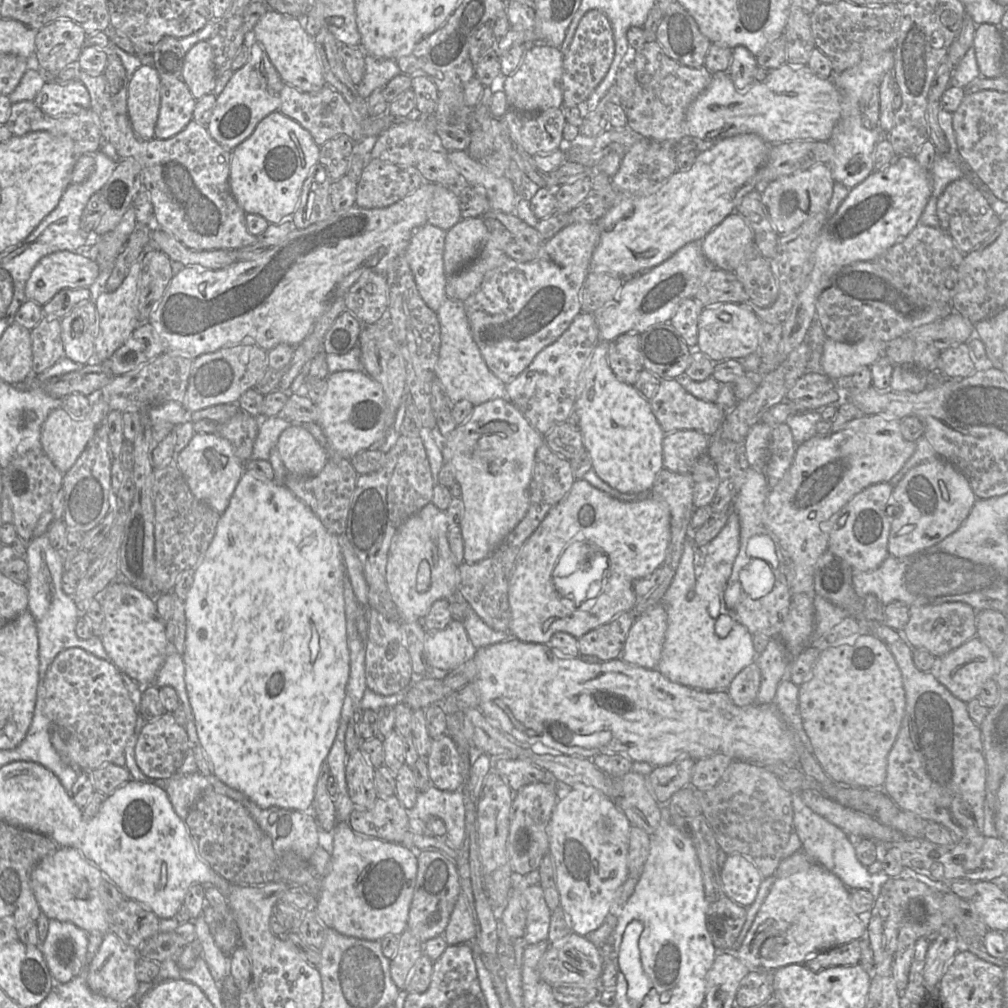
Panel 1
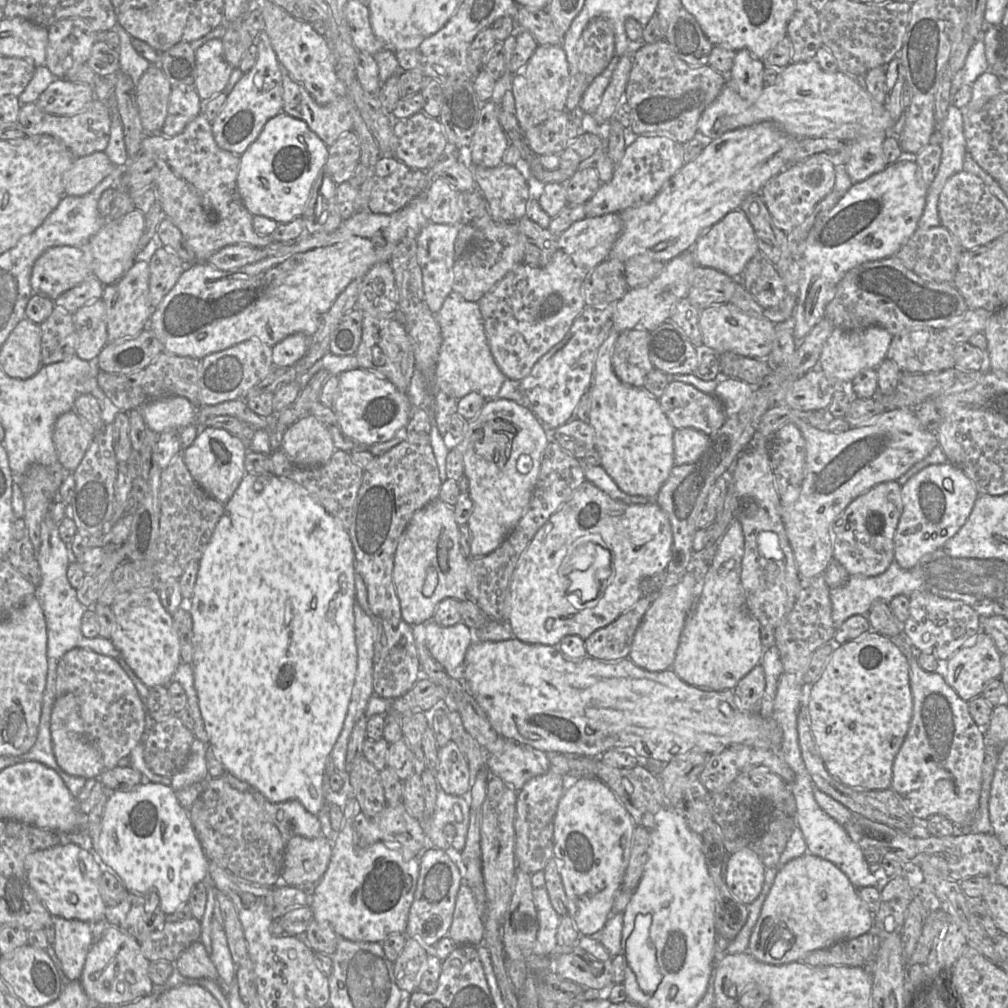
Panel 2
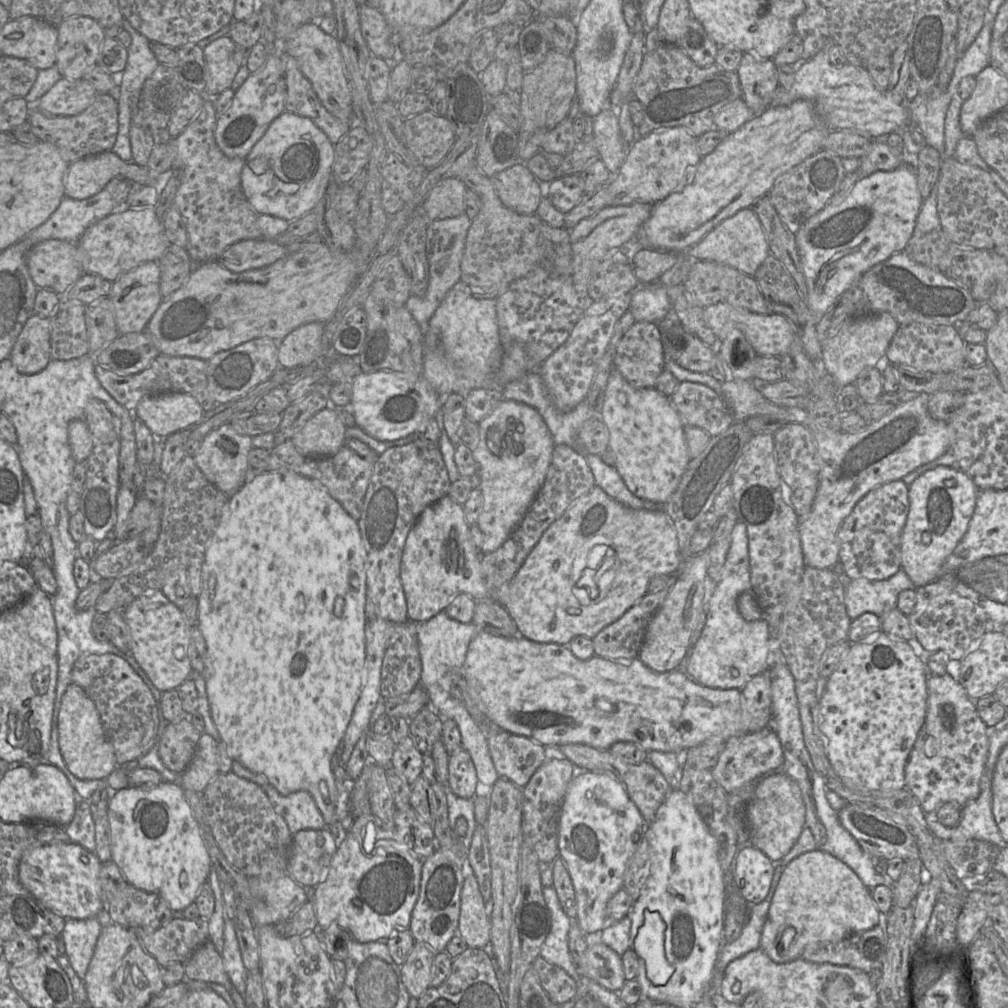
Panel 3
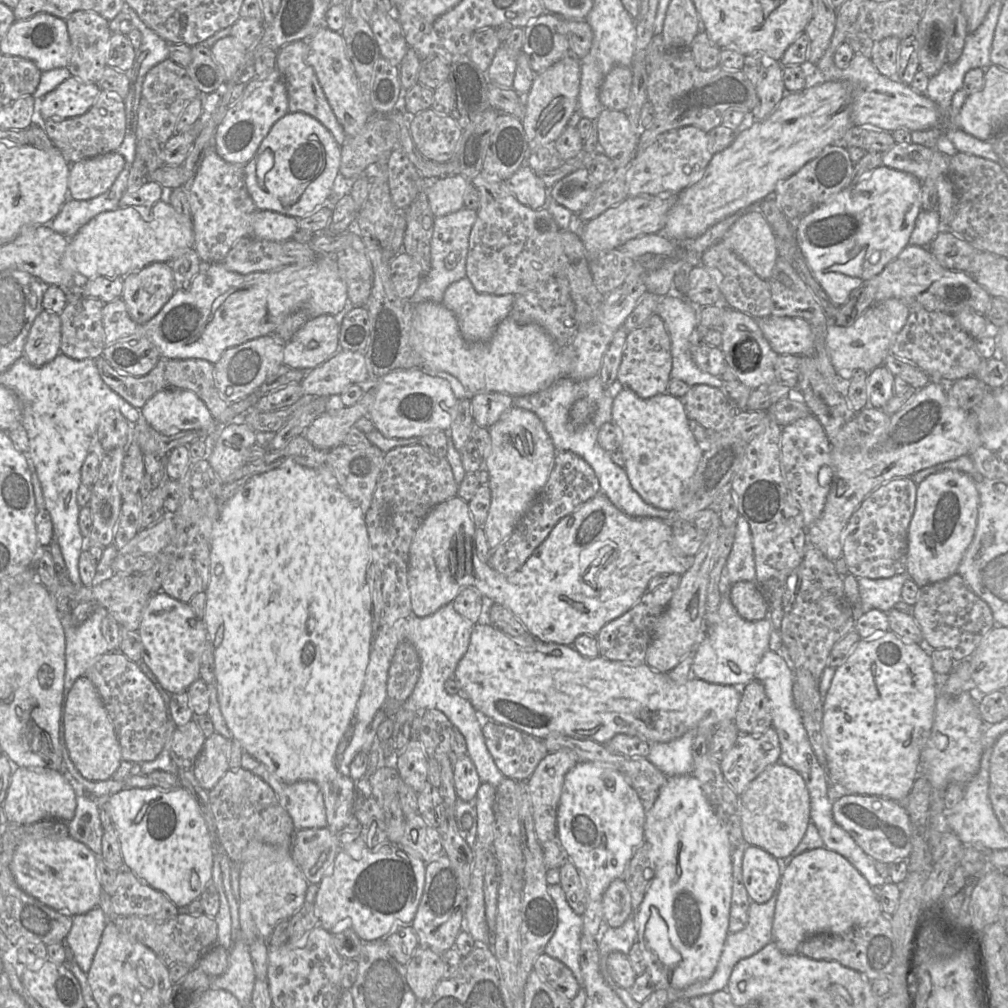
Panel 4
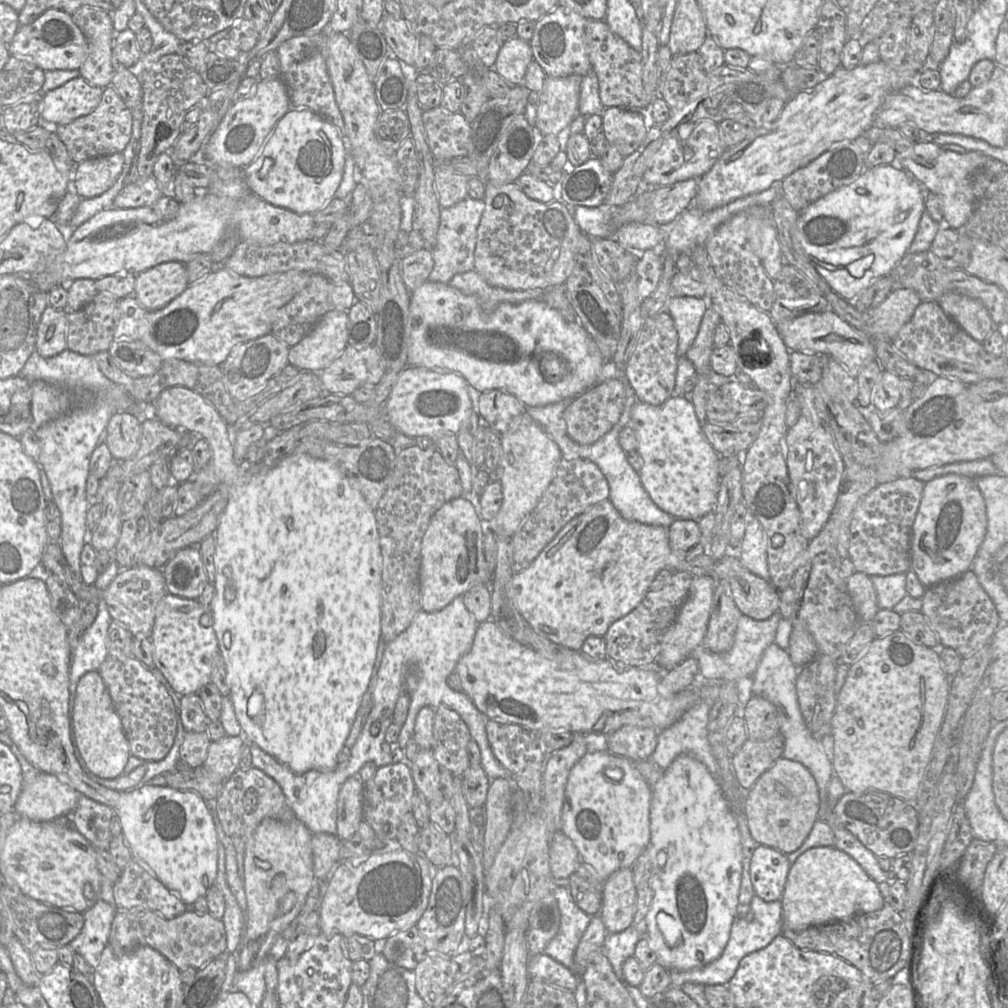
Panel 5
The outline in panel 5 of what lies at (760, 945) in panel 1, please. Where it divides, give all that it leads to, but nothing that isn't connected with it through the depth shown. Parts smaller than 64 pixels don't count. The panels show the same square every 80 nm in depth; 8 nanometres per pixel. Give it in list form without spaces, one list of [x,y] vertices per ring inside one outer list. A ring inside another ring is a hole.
[[[814,847],[791,864],[781,897],[782,923],[793,931],[849,920],[884,906],[878,884],[848,854],[835,847]]]

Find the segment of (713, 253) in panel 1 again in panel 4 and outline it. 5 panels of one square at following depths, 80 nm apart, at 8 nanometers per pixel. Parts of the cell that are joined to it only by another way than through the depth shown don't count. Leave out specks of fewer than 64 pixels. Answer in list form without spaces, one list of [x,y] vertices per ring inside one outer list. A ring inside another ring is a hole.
[[[760,211],[741,215],[722,241],[756,275],[764,280],[770,278],[778,257],[777,237]]]

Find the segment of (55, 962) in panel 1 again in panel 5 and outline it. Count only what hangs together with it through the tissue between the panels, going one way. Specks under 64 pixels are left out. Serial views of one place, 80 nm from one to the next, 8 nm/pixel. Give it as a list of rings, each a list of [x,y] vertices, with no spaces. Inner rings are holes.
[[[101,899],[97,900],[83,912],[83,928],[69,943],[70,948],[81,954],[94,968],[100,962],[102,951],[109,944],[111,925],[117,910],[115,905]]]

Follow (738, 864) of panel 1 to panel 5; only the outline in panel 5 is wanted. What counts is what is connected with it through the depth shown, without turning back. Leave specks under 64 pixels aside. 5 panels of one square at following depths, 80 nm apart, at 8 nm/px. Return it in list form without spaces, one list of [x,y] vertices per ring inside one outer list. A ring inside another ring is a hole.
[[[758,845],[750,862],[750,879],[755,895],[766,902],[781,900],[790,866],[787,855]]]

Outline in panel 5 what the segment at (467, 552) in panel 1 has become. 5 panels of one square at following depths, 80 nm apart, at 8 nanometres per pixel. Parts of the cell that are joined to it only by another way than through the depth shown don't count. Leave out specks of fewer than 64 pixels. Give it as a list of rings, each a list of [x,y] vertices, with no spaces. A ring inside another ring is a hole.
[[[527,413],[514,418],[508,430],[501,434],[501,447],[499,483],[503,500],[489,526],[496,536],[512,537],[549,486],[562,456],[557,444]]]

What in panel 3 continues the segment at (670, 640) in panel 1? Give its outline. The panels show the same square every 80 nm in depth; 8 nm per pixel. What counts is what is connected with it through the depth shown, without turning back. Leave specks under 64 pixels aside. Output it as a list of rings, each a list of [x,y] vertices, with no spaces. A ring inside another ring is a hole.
[[[738,520],[731,533],[731,544],[725,563],[720,571],[714,591],[708,600],[706,621],[700,636],[688,653],[681,669],[690,679],[696,683],[710,688],[718,689],[741,689],[757,674],[767,670],[768,653],[775,645],[771,642],[768,622],[765,619],[747,621],[740,614],[737,607],[737,599],[744,591],[751,589],[750,563],[748,551],[748,534],[746,525]]]

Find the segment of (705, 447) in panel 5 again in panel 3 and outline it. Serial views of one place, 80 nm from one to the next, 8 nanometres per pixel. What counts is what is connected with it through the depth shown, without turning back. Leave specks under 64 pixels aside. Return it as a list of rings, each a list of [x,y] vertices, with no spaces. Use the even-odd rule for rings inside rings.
[[[614,368],[609,376],[606,389],[604,391],[604,398],[600,413],[595,417],[600,417],[609,431],[609,448],[615,456],[615,469],[619,473],[620,477],[624,481],[629,491],[640,499],[648,500],[657,504],[664,504],[676,490],[681,477],[683,476],[691,457],[689,456],[688,447],[684,437],[684,425],[676,412],[675,408],[671,404],[669,397],[660,393],[655,388],[635,388],[631,386],[625,379],[622,378],[620,373]]]

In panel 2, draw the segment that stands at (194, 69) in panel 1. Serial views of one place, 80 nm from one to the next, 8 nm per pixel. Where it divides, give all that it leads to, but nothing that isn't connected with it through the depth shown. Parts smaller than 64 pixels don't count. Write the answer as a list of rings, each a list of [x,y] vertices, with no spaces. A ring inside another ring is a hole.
[[[212,39],[195,51],[196,79],[194,86],[202,100],[221,93],[233,71],[224,57],[221,39]]]

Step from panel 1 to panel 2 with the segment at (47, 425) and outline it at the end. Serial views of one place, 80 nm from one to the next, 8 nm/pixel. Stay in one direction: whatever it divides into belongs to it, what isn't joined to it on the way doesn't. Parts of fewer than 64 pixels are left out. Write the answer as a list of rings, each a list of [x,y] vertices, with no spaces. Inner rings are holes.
[[[73,410],[61,414],[54,425],[53,442],[60,464],[74,472],[85,455],[93,434]]]

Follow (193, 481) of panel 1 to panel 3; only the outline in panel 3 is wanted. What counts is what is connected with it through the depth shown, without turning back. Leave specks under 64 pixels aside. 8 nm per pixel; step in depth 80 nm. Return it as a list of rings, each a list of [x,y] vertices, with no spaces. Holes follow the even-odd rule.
[[[225,423],[203,437],[193,459],[211,483],[227,497],[231,497],[246,481],[246,473],[250,468],[247,455],[252,447],[251,436],[240,434],[230,423]]]

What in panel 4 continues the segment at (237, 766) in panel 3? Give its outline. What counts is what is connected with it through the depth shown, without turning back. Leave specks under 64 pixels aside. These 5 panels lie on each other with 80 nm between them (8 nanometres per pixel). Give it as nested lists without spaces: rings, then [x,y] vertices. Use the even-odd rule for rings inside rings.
[[[246,752],[241,757],[241,768],[260,777],[273,789],[281,806],[290,815],[295,831],[328,826],[324,798],[315,782],[286,783]]]

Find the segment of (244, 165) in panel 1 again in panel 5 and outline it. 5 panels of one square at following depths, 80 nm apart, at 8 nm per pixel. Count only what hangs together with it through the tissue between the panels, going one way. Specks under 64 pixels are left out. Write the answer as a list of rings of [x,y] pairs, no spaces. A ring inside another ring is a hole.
[[[291,108],[277,123],[259,155],[243,169],[250,191],[298,214],[314,214],[334,198],[347,150],[337,128],[308,108]]]

